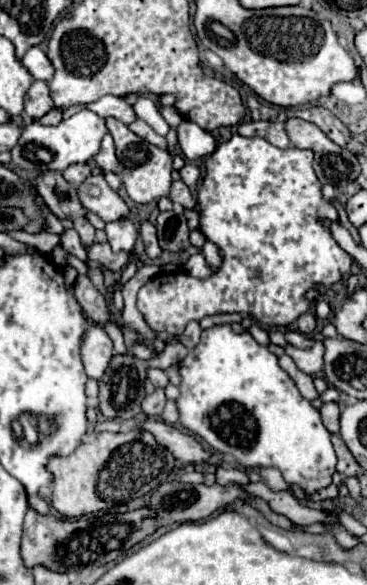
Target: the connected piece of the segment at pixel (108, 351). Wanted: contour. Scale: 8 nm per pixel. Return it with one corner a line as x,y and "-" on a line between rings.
89,326
81,346
81,358
89,378
101,380
113,358
113,342
99,326

